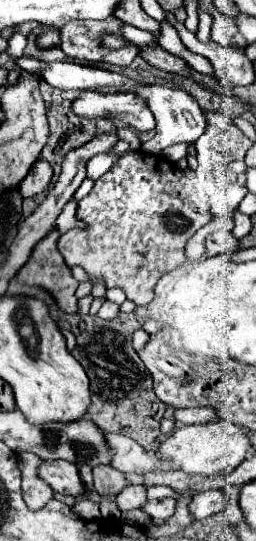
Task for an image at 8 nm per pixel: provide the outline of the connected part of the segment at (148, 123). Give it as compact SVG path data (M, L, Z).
M83 92L77 102L73 102L73 112L83 118L109 116L113 120L121 120L123 124L147 132L155 128L155 116L149 110L147 102L135 94L99 94L99 92Z

